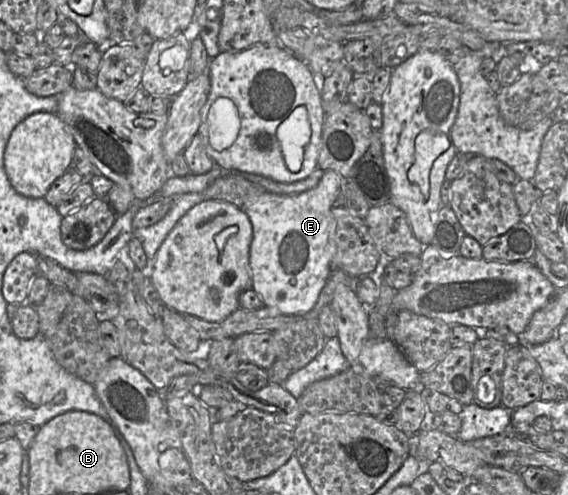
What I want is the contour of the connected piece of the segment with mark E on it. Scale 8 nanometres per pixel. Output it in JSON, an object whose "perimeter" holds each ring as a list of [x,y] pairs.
{"perimeter":[[[326,170],[316,187],[296,195],[264,192],[254,202],[248,202],[242,209],[248,216],[253,231],[249,250],[249,267],[252,276],[252,290],[263,301],[263,306],[277,310],[284,315],[304,315],[317,302],[319,294],[333,270],[335,255],[336,221],[332,215],[332,203],[343,186],[344,179],[333,170]]]}

